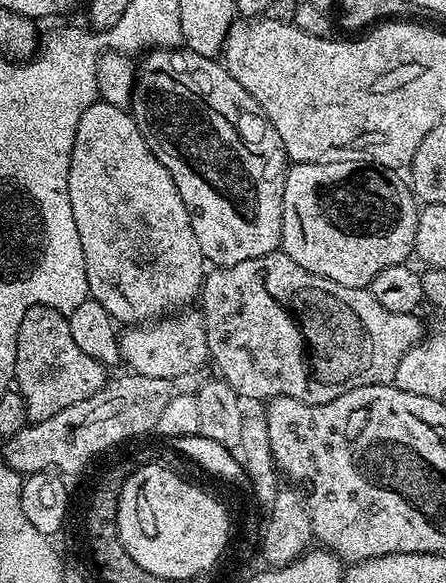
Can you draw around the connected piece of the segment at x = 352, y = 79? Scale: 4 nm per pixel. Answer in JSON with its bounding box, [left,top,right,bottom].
[224,16,430,168]

